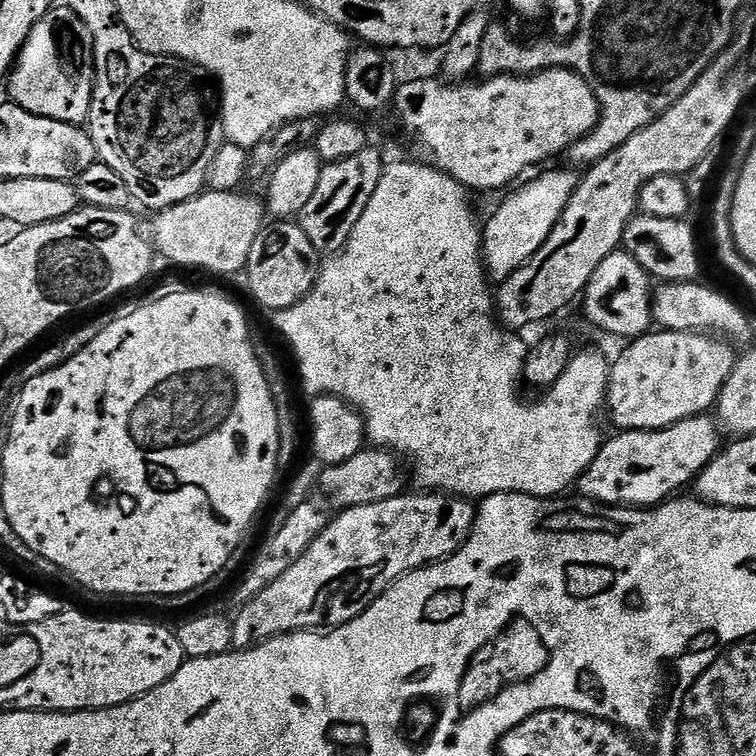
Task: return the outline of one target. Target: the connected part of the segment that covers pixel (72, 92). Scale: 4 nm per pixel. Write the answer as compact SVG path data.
M57 6L38 21L34 30L30 30L6 81L6 87L12 95L9 96L11 103L22 106L22 110L30 114L83 125L90 114L93 75L90 52L82 39L80 19L68 8Z

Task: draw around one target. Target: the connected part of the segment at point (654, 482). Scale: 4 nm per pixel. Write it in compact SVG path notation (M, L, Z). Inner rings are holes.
M711 415L691 416L665 428L647 432L615 433L603 441L590 466L578 481L579 495L595 504L651 508L675 497L679 488L693 483L702 474L706 465L721 451L721 429Z

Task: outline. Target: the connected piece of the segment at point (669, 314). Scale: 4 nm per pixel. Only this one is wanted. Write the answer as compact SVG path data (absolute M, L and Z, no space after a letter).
M664 282L655 289L652 302L652 319L661 329L669 332L699 332L711 334L725 341L744 340L752 328L744 317L744 312L732 300L727 300L720 292L707 288L701 282L678 284Z

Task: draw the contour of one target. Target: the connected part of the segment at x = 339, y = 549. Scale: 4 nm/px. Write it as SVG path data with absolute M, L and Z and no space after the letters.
M420 490L415 494L417 496L391 496L382 502L337 511L322 534L314 538L306 554L302 554L302 558L298 558L298 562L294 562L294 566L290 566L282 578L274 578L266 590L262 590L250 602L239 605L240 613L232 620L232 648L252 648L263 640L284 636L288 632L339 628L365 612L399 576L452 556L472 533L476 521L473 501L431 490Z

